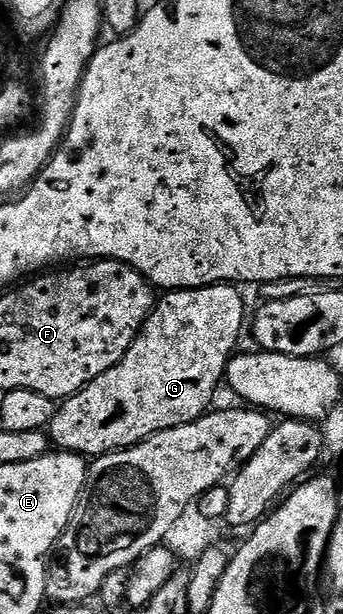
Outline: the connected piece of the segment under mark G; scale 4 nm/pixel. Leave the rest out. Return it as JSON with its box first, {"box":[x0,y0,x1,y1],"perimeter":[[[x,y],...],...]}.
{"box":[47,284,247,456],"perimeter":[[[218,284],[162,293],[149,319],[137,333],[137,339],[131,348],[127,348],[123,360],[91,380],[78,394],[71,395],[58,405],[47,427],[52,445],[61,452],[100,456],[110,454],[113,450],[126,450],[129,446],[155,436],[155,432],[197,421],[214,405],[213,393],[217,385],[222,385],[225,367],[238,349],[241,329],[247,326],[245,298],[237,290],[240,289],[233,284]]]}

